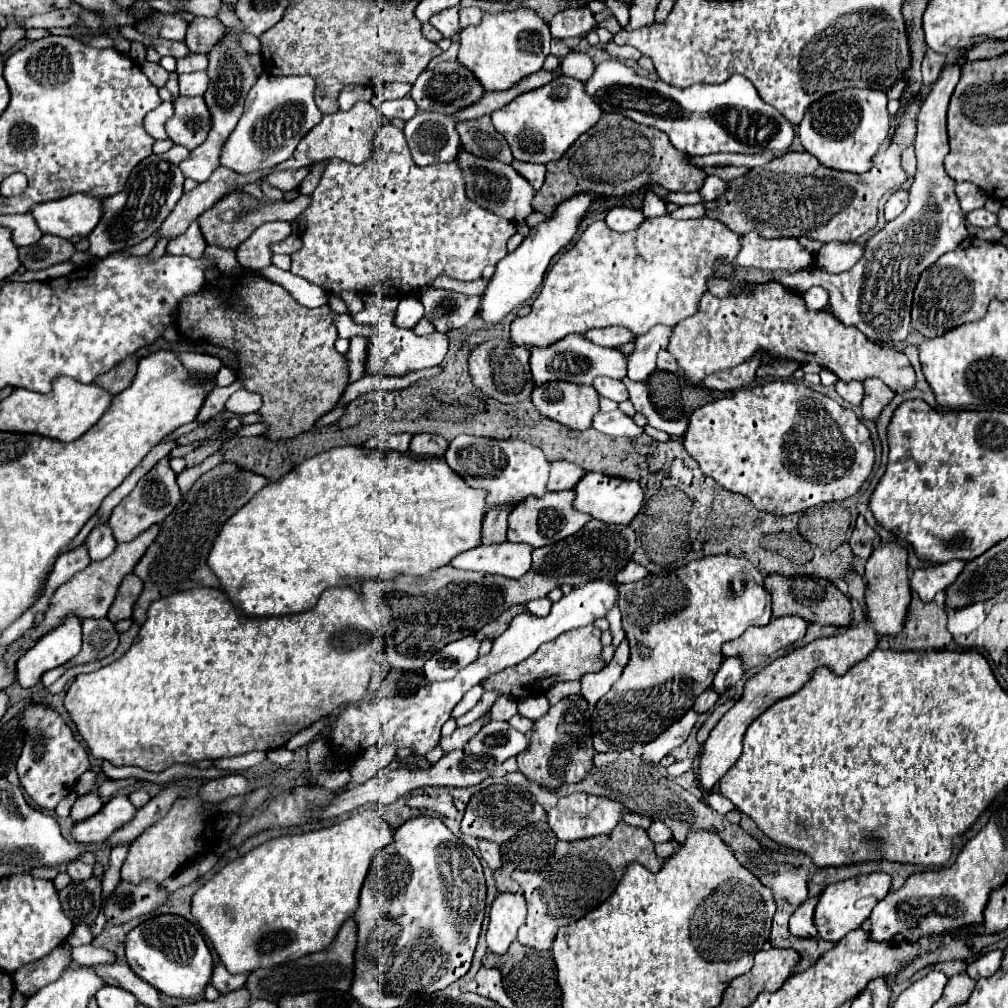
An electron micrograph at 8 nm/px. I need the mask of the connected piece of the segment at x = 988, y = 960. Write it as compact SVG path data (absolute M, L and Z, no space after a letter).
M990 951L990 953L986 953L984 957L980 957L978 961L974 961L974 963L970 963L968 965L968 975L972 977L972 979L982 979L982 977L992 977L998 969L1000 969L1000 961L1002 961L1002 957L1004 957L1004 951Z

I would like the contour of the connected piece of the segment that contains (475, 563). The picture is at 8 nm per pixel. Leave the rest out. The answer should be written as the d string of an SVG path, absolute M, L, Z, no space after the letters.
M510 541L492 547L478 545L476 549L464 551L460 557L452 559L450 565L520 579L532 567L532 547L528 543L510 543Z

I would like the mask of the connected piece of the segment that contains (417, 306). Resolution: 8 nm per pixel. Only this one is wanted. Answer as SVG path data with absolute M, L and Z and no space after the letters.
M408 295L408 297L400 299L400 305L398 305L398 311L396 311L394 323L400 325L400 327L404 327L404 329L412 329L422 319L422 315L424 315L422 303L416 297Z

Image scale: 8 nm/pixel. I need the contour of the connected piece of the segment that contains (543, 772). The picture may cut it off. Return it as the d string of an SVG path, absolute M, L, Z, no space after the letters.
M564 697L556 705L550 705L548 713L534 721L526 737L528 747L518 755L518 769L530 781L554 791L564 783L578 783L578 779L588 775L594 749L590 735L590 709L584 697Z

